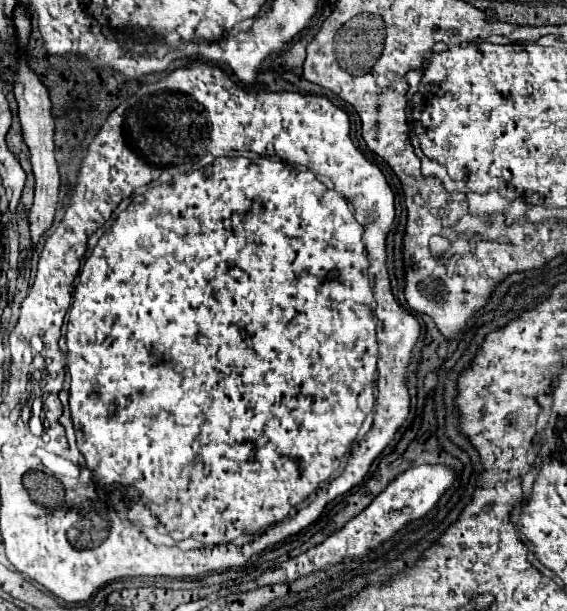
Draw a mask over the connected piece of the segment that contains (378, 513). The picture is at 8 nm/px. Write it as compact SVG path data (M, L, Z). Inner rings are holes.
M423 464L423 466L415 466L409 468L401 474L397 474L375 498L373 502L355 518L351 518L339 532L331 534L325 542L317 544L315 548L307 550L305 554L291 558L287 562L283 562L281 566L267 570L265 574L261 574L259 580L251 582L249 588L257 588L263 584L281 584L281 582L293 582L299 576L305 576L313 570L323 570L329 568L333 564L339 564L345 558L355 558L355 556L363 556L367 550L375 548L377 544L381 544L383 540L389 540L399 528L403 528L407 522L415 520L415 518L423 518L435 504L437 500L445 494L445 490L453 484L455 474L453 470L449 470L447 466L441 464Z

